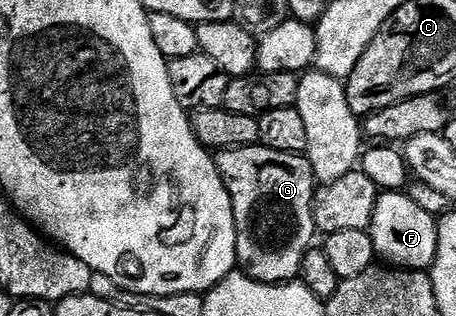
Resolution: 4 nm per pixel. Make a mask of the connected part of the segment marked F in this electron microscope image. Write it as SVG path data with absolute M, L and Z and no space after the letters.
M404 191L381 193L374 205L370 234L377 256L385 264L405 271L428 271L438 253L437 216L426 213Z

